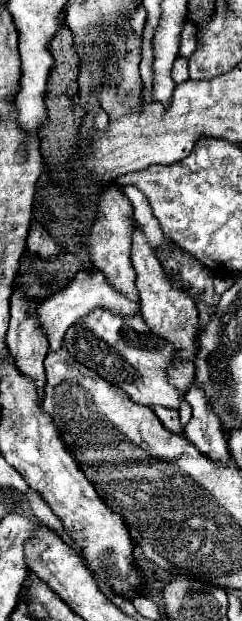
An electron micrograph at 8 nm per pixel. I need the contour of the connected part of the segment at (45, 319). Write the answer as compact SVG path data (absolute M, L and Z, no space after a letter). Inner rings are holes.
M80 271L74 281L70 281L70 285L50 297L46 297L40 307L38 307L38 317L42 321L42 327L46 331L46 337L48 337L48 343L50 343L50 351L56 351L62 347L62 337L64 333L68 331L68 327L72 327L78 319L90 315L96 307L102 307L102 309L108 309L112 313L118 313L118 315L140 315L140 303L138 301L130 301L126 295L122 295L120 291L116 291L108 279L102 275L102 271Z

